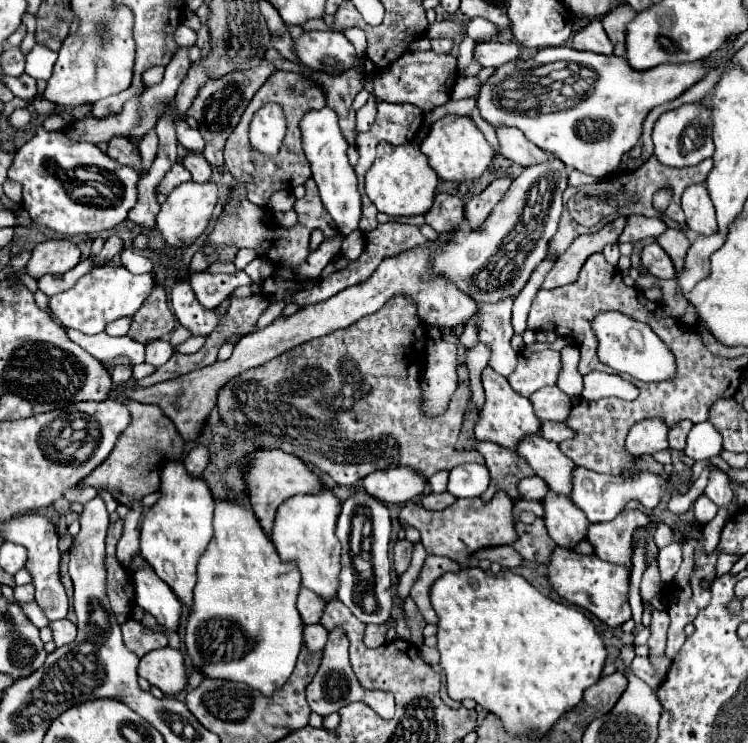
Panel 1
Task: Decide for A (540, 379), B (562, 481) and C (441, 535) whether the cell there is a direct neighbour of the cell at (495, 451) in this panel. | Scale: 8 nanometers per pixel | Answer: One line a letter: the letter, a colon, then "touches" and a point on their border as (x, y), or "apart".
A: apart
B: touches (525, 461)
C: touches (494, 493)

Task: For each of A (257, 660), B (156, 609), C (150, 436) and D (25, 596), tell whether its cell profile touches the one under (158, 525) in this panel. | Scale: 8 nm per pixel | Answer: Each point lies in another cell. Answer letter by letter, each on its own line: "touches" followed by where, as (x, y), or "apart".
A: touches (202, 553)
B: touches (160, 577)
C: touches (160, 469)
D: apart

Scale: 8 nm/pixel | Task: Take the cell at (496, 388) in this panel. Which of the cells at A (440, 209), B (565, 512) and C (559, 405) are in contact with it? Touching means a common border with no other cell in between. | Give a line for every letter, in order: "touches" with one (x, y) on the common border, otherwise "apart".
A: apart
B: apart
C: touches (533, 411)

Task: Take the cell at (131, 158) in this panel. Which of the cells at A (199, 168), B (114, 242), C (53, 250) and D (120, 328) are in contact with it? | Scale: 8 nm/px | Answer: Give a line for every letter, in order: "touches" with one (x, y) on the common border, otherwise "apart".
A: apart
B: apart
C: apart
D: apart

